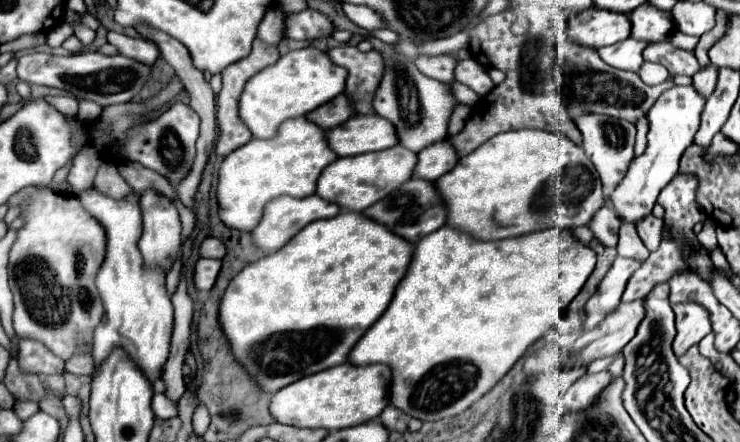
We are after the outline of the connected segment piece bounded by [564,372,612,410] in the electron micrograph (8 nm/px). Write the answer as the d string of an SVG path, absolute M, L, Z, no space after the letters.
M600 372L600 374L584 374L580 376L566 392L564 396L564 406L566 410L582 410L586 408L594 396L606 386L610 384L610 374L608 372Z

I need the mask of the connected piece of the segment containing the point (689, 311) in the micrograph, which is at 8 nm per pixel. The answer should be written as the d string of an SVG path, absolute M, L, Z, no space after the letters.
M696 302L674 304L672 310L676 314L676 338L672 342L672 350L676 356L682 356L690 346L698 344L710 332L710 320L708 312Z

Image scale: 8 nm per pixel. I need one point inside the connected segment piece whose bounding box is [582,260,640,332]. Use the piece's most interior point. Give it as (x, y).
(607, 297)

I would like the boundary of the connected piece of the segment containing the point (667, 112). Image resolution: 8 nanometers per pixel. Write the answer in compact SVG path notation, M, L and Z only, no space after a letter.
M674 86L666 90L660 100L652 106L648 112L650 118L650 132L648 132L648 148L640 158L634 158L626 178L616 186L616 190L610 194L610 200L614 204L614 210L622 222L636 224L644 216L652 214L652 208L656 204L656 198L664 184L672 180L672 176L678 172L678 162L682 152L692 144L694 134L700 126L700 114L704 110L706 98L696 92L692 86Z

